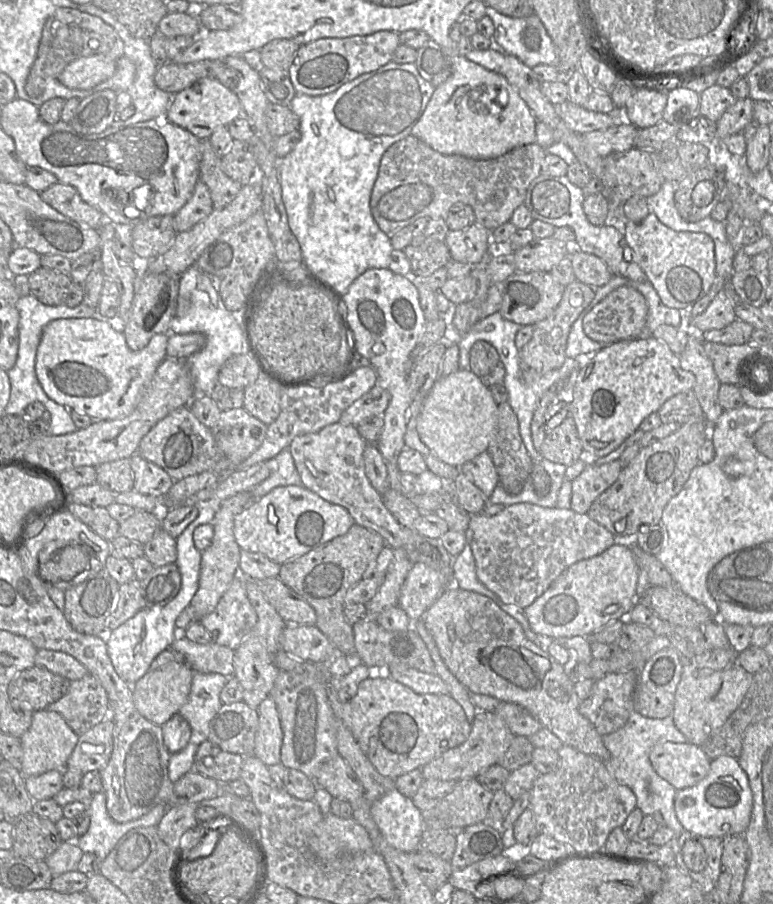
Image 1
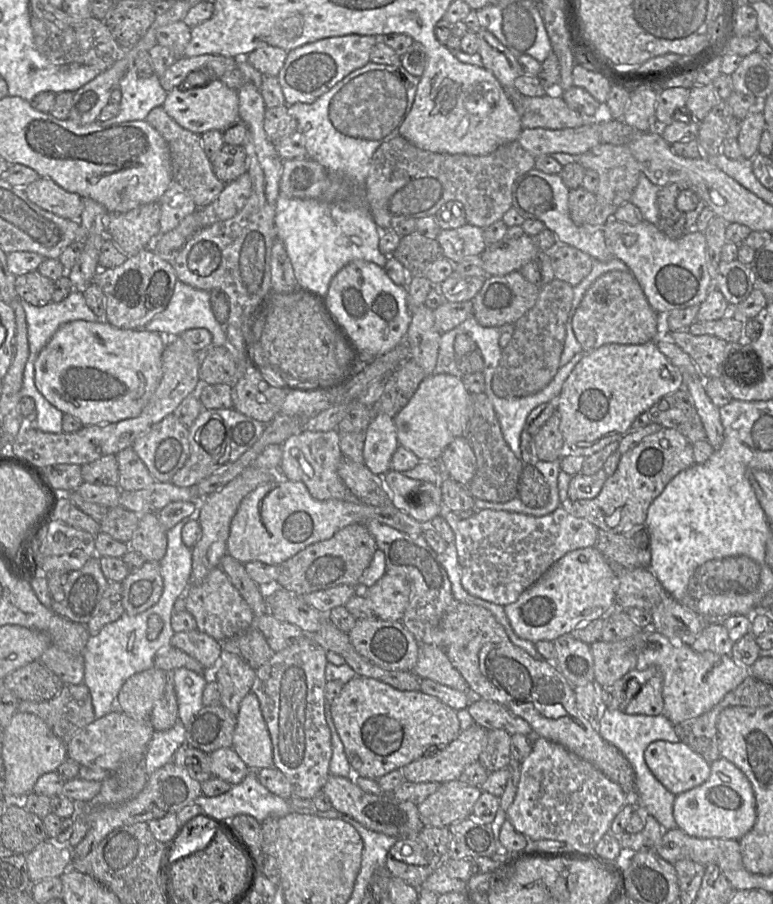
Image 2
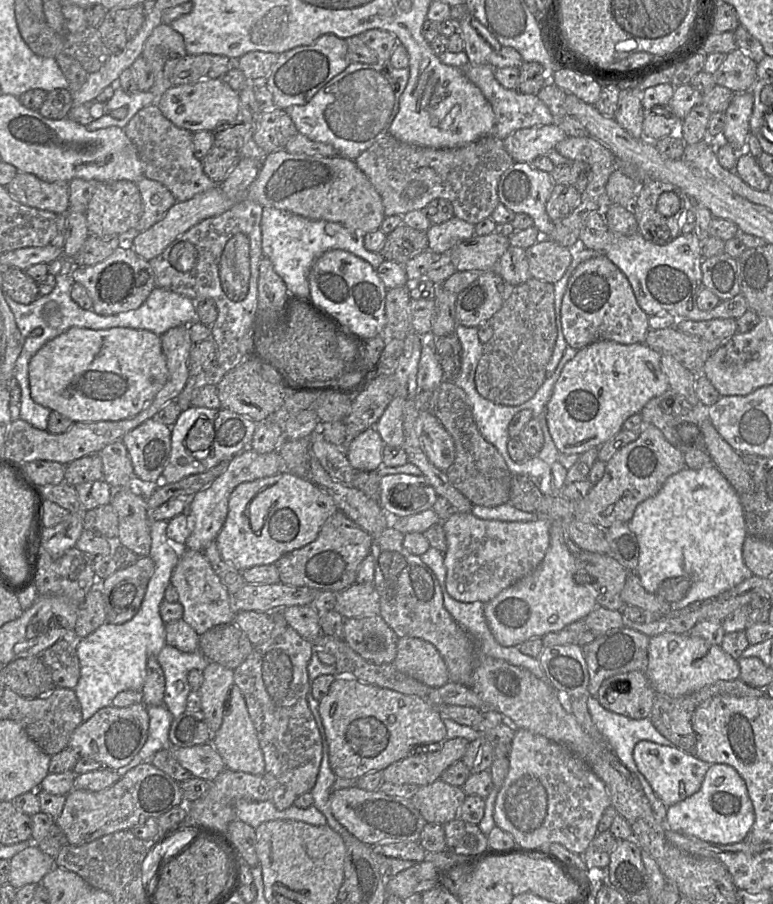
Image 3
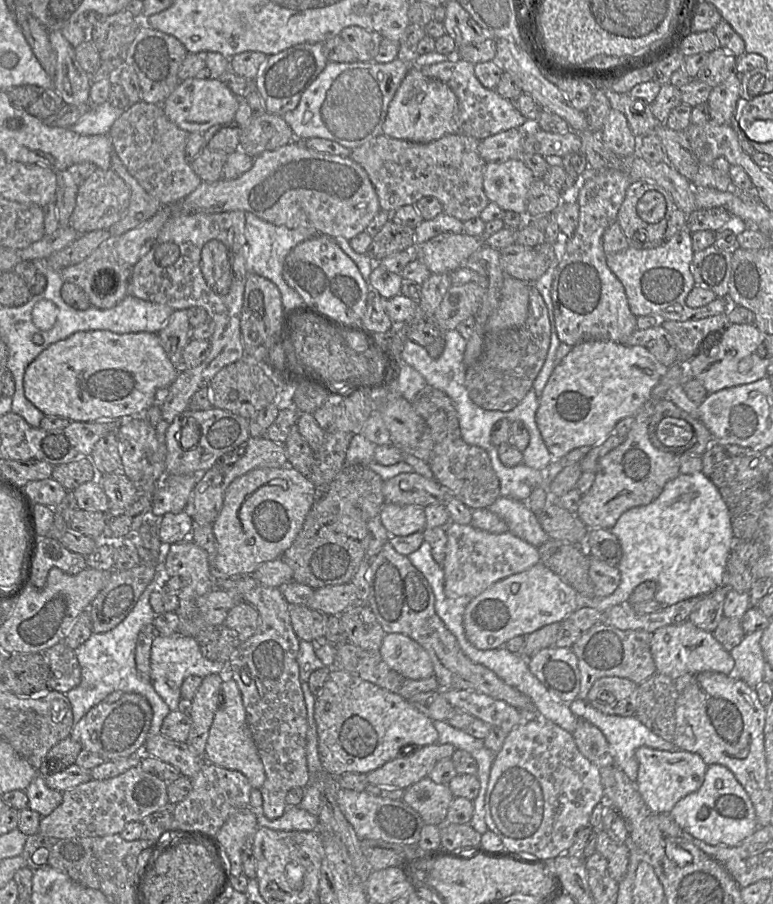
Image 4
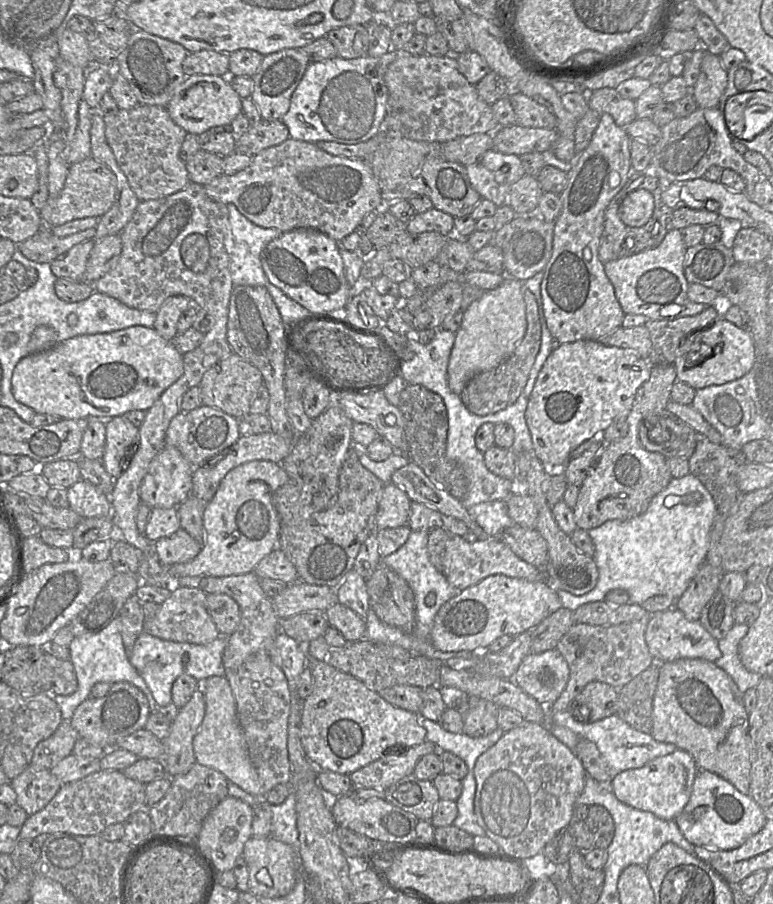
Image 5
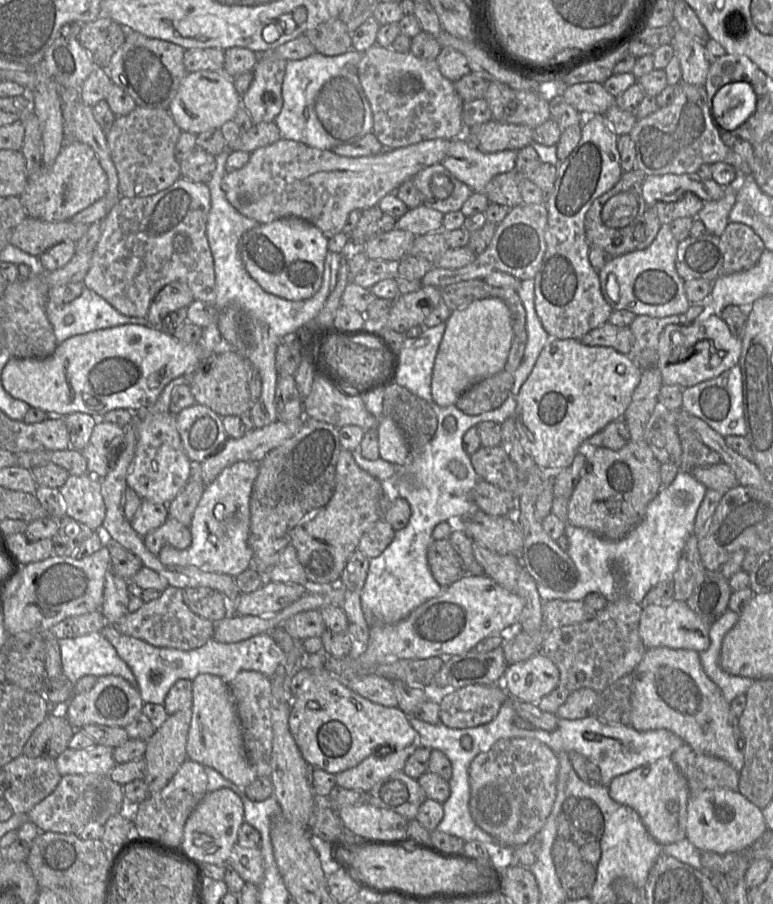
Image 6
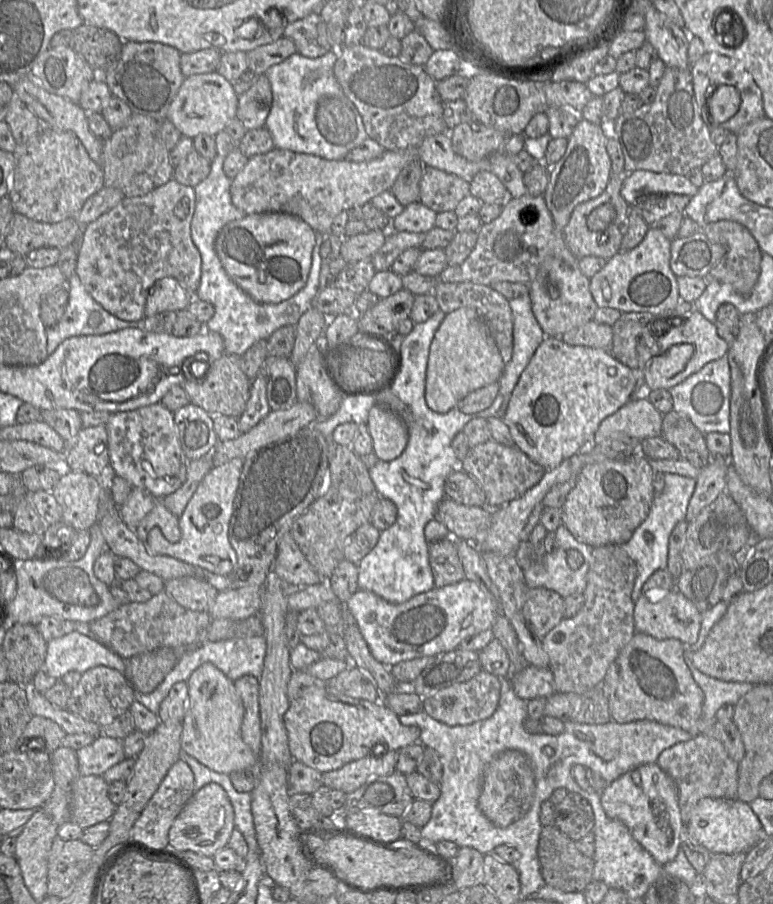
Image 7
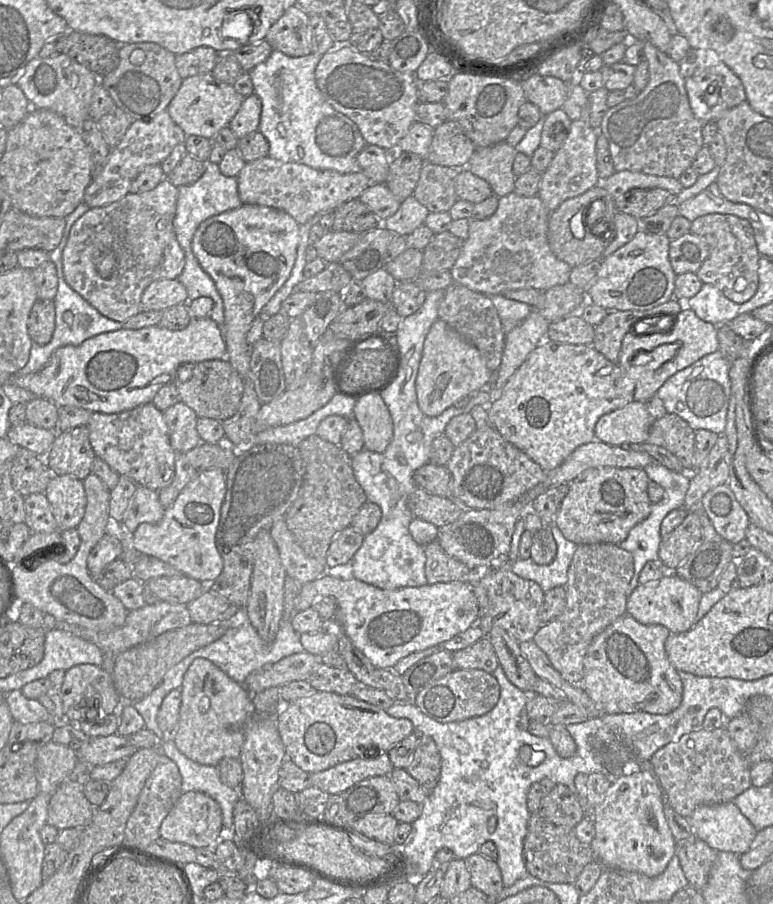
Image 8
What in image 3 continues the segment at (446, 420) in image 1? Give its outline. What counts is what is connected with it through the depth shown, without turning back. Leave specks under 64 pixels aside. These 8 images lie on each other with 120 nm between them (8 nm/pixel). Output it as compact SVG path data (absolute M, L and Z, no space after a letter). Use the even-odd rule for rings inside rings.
M395 397L387 406L379 420L370 428L375 428L387 446L402 448L405 440L403 430L405 398Z

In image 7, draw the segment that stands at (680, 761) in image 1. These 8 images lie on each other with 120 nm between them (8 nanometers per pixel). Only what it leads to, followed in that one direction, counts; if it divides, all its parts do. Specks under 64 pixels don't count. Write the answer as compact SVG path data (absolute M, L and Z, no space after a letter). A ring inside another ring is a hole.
M657 763L641 765L607 784L600 792L600 800L606 815L624 823L633 838L658 864L664 865L675 858L684 833L678 789Z

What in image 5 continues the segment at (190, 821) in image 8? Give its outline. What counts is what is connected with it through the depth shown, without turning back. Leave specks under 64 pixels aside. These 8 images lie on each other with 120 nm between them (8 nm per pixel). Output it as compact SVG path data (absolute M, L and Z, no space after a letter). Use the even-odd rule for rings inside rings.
M232 796L223 799L204 819L197 838L190 838L194 848L219 872L232 870L238 857L243 855L245 843L253 836L252 806Z

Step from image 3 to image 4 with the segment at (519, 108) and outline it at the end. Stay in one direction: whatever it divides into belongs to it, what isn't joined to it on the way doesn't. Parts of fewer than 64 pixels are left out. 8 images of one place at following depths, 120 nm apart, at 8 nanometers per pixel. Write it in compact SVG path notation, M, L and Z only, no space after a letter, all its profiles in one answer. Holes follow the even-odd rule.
M457 60L444 61L432 65L423 65L418 67L425 76L445 83L456 95L459 106L458 132L454 134L471 136L480 141L505 130L524 129L529 126L530 121L516 109L511 100L501 97L494 89L486 88L480 83L475 76L474 65L475 64L466 60Z

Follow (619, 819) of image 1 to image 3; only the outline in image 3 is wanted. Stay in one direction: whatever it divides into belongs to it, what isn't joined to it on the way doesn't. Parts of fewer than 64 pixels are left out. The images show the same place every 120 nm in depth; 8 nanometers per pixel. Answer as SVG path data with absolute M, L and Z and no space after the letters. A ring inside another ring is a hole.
M516 729L510 744L509 761L508 773L494 805L493 818L496 826L514 838L515 847L550 853L546 846L558 843L573 853L583 855L598 833L598 824L605 809L611 806L602 780L564 745L525 729Z

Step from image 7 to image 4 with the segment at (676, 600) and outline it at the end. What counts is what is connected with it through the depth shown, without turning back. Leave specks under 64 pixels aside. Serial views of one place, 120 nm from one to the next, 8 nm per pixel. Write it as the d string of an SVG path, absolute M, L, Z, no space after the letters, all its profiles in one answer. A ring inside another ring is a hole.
M689 620L655 630L651 637L650 651L656 671L670 678L700 672L730 675L735 665L730 653L713 637L712 633L699 629Z

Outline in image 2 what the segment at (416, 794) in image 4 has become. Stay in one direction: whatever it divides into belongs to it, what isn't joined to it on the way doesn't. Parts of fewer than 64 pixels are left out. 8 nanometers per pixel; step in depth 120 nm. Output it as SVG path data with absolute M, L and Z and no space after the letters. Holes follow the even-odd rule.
M459 780L443 782L433 794L417 805L420 819L424 826L449 827L470 818L482 792L480 788Z

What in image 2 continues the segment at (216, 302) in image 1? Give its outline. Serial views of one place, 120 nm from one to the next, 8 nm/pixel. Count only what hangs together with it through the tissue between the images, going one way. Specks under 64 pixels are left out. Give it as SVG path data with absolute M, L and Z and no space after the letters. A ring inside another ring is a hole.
M177 280L172 297L165 310L157 314L144 329L159 333L165 338L172 338L194 328L207 329L212 335L212 345L228 346L224 325L216 320L211 309L210 291L199 290Z

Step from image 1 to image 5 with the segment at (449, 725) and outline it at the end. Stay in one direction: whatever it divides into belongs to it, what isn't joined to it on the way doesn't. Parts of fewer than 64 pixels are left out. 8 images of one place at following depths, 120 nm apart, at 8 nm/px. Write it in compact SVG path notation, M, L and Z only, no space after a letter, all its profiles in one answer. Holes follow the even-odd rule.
M309 657L307 668L313 676L313 690L303 700L300 740L306 755L318 770L349 775L385 755L389 748L390 753L391 749L400 751L404 747L426 741L427 732L420 724L419 714L390 704L378 692L371 690L357 678L331 666L327 661Z

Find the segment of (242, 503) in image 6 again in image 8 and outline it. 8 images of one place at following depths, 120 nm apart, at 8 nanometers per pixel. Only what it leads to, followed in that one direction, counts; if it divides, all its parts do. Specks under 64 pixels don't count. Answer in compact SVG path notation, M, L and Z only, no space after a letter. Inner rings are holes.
M214 468L203 471L181 491L174 504L165 509L163 518L157 523L142 523L130 535L136 551L157 558L184 576L193 578L205 586L213 582L222 572L223 561L215 545L215 534L220 521L221 507L226 494L226 470Z

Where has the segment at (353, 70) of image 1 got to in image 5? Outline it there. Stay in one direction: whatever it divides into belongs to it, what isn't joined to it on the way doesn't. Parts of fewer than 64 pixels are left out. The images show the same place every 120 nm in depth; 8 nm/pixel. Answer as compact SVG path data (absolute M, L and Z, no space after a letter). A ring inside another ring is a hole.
M283 49L263 57L257 72L252 76L253 90L250 98L262 119L281 120L290 107L292 94L299 85L310 60L300 49Z

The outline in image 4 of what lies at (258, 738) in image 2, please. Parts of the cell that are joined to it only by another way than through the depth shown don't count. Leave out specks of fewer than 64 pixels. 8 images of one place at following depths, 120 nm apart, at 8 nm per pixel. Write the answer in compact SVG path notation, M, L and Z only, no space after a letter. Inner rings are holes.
M227 672L224 674L221 695L222 704L214 715L204 757L208 763L241 772L254 789L260 789L265 781L264 766L246 721L241 692L236 682L227 675Z

